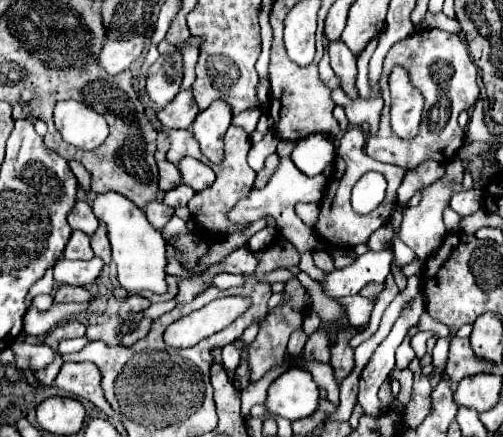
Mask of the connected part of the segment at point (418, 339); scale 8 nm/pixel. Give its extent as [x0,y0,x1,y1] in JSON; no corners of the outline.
[411,331,433,357]

